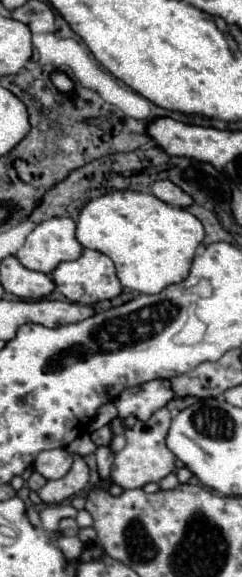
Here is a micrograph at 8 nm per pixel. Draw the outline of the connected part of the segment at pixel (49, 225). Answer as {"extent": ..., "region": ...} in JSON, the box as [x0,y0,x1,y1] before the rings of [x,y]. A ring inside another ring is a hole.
{"extent":[17,218,83,274],"region":[[[51,218],[27,236],[23,248],[17,252],[17,260],[35,272],[51,274],[57,264],[65,260],[77,260],[83,246],[75,238],[75,222],[71,218]]]}

